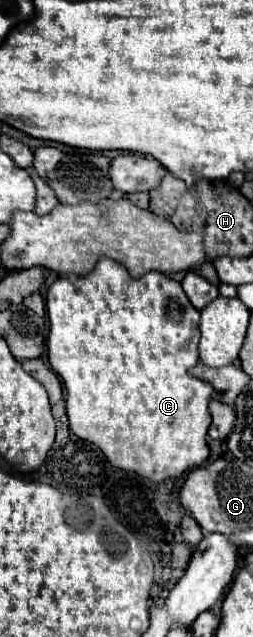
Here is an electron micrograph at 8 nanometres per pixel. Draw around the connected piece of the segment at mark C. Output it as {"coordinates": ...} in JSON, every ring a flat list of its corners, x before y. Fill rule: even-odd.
{"coordinates":[[101,258,95,266,95,270,87,276,79,276,75,280,59,278,47,292,47,316,49,316,49,336,47,336,47,350,49,350,49,362,51,368,61,376,65,388,67,388,67,418,71,422,71,432,77,434,81,440,93,442,109,460,109,464,117,464,117,468,125,472,135,474,147,474,143,478,149,478,151,482,163,482,167,478,177,478,183,472,191,470,193,466,201,466,209,458,209,446,207,446,207,430,211,426,211,414,209,414,209,400,213,396,213,386,207,382,193,378,189,374,189,368,197,364,199,360,199,312,187,302,187,296,179,282,171,280,165,274,159,272,147,272,141,278,131,278,127,270,117,264,115,260]]}

